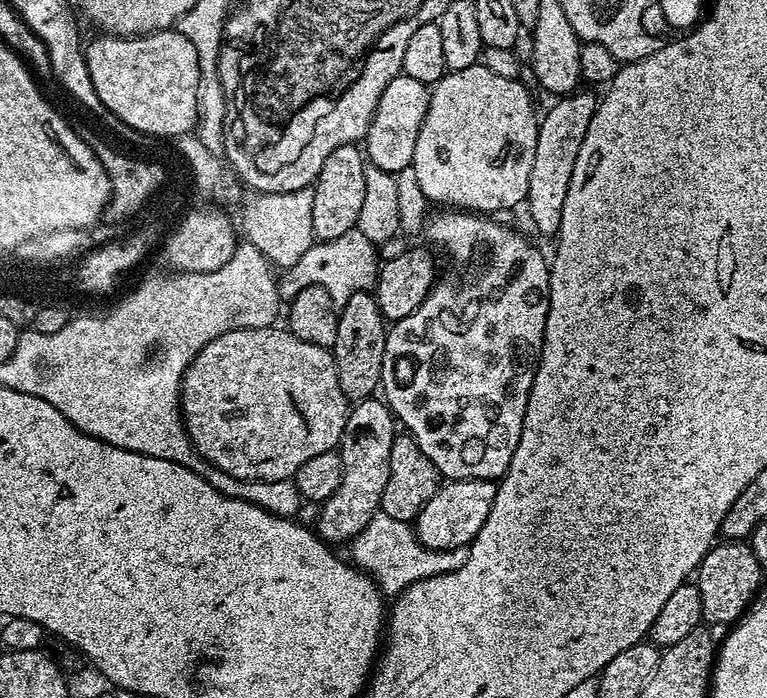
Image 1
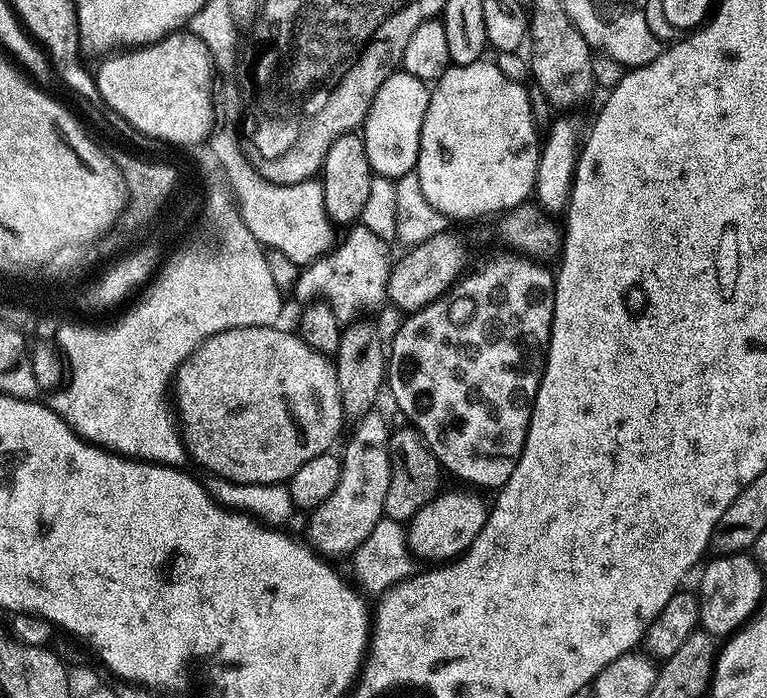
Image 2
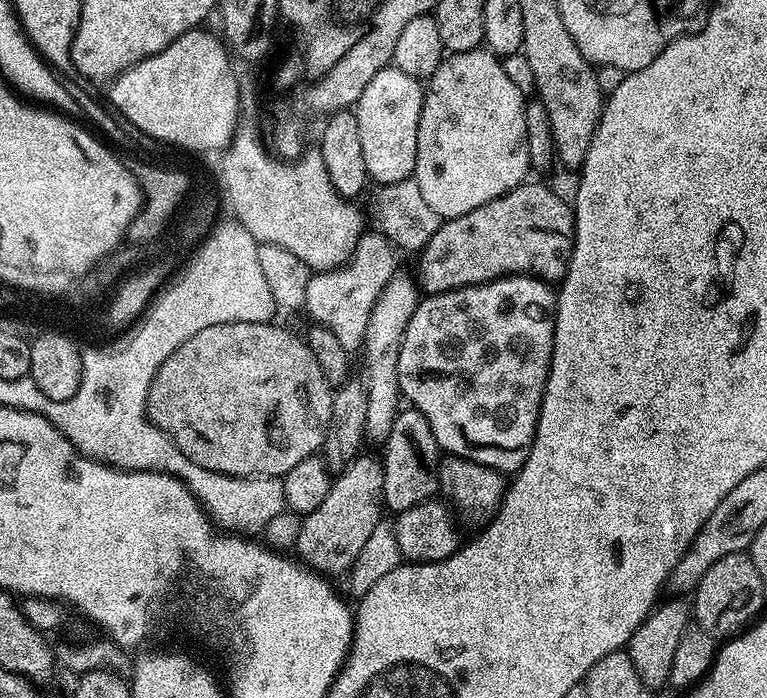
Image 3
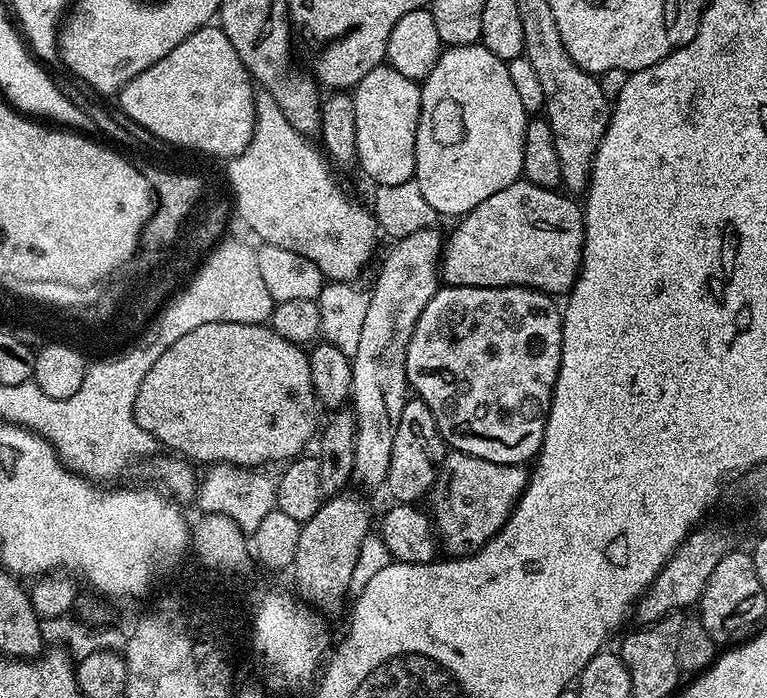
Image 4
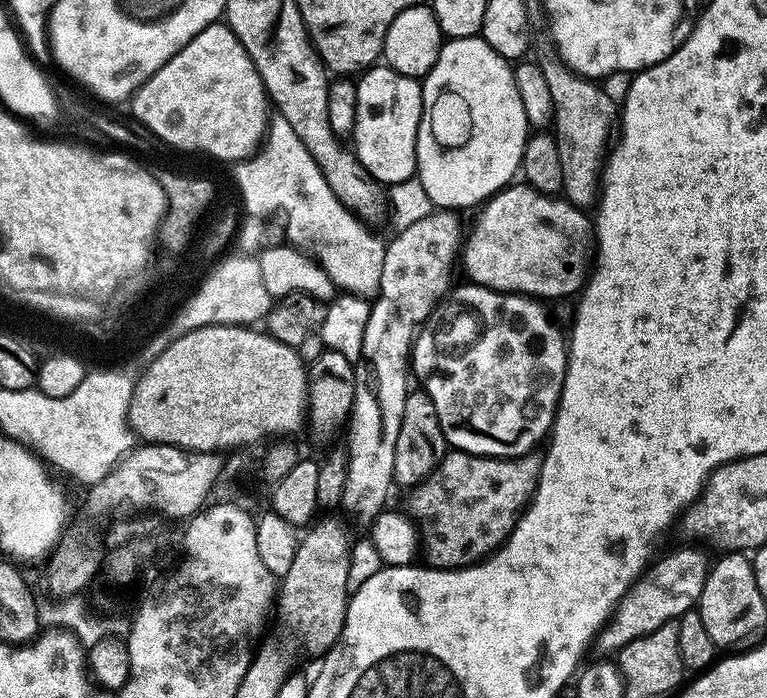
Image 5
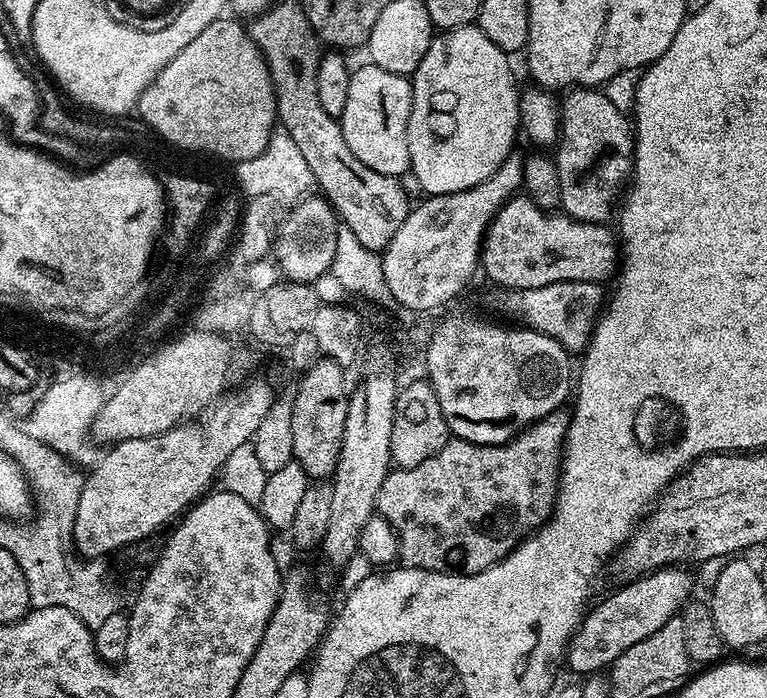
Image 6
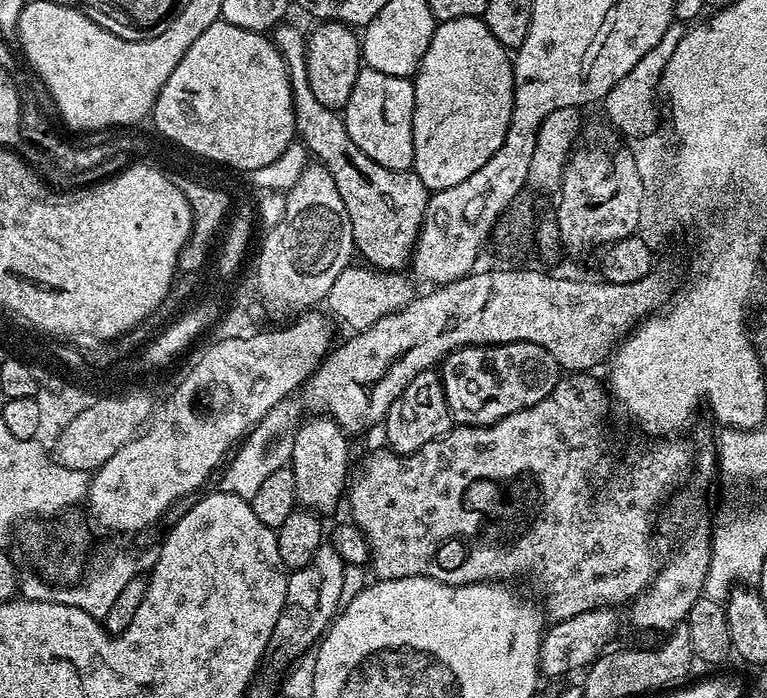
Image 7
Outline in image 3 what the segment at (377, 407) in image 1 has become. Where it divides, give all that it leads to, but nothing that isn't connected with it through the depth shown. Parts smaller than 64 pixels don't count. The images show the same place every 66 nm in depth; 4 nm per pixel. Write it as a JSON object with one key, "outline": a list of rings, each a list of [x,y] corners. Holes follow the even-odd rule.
{"outline":[[[360,454],[352,461],[352,465],[346,471],[339,473],[332,481],[330,494],[326,494],[326,502],[318,506],[318,510],[307,513],[301,522],[301,533],[294,547],[297,557],[313,572],[320,573],[325,578],[340,576],[351,573],[354,562],[358,554],[362,554],[362,546],[370,539],[370,533],[373,532],[374,526],[382,522],[380,512],[385,511],[383,502],[384,494],[384,465],[379,459],[372,456]]]}

